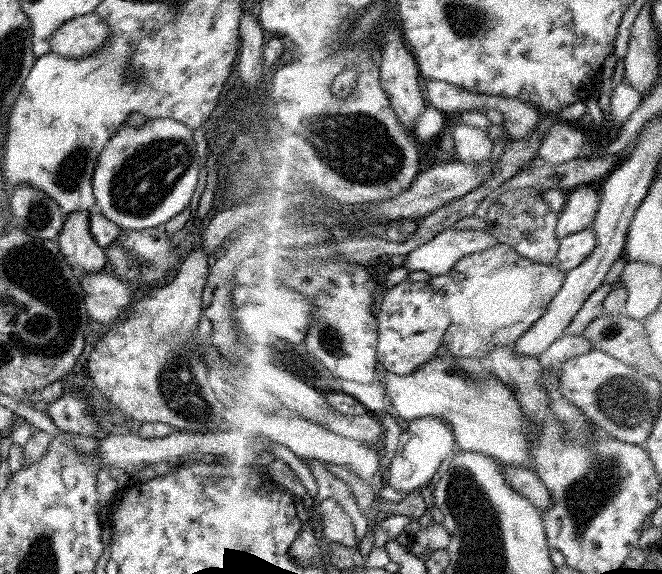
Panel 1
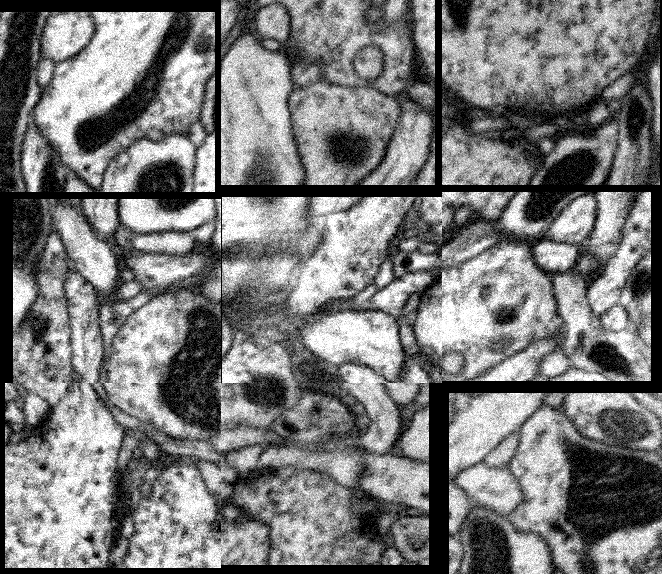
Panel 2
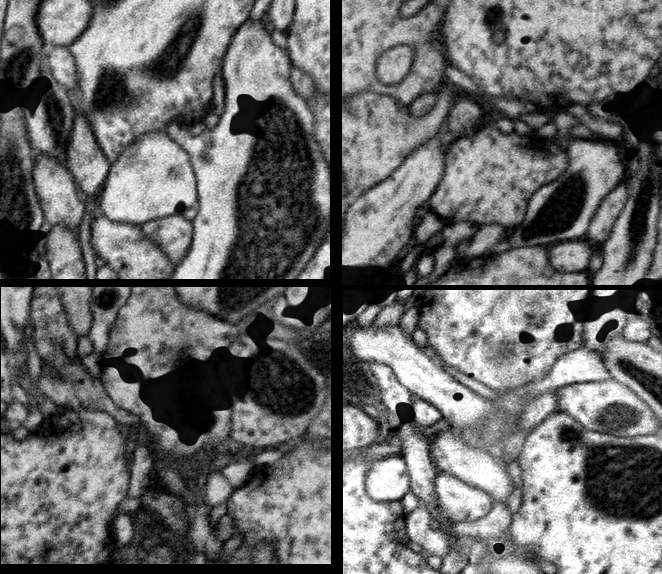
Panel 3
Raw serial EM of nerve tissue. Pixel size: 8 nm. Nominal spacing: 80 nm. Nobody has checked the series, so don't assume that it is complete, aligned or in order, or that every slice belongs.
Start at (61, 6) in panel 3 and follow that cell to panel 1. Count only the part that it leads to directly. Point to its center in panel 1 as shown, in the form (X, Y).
(86, 34)

